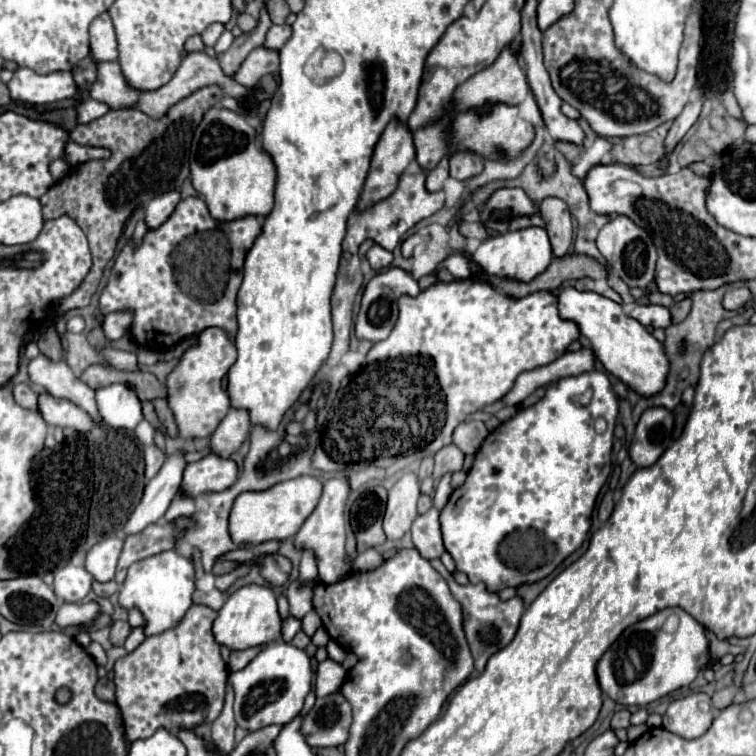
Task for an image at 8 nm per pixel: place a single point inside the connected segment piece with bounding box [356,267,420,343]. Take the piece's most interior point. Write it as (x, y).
(378, 312)

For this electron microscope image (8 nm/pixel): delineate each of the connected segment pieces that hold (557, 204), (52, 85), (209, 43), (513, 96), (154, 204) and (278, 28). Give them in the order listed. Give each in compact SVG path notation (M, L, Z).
M542 199L540 201L540 215L548 221L548 237L552 245L552 255L560 259L560 255L566 255L572 243L572 221L568 205L562 199Z
M16 69L8 83L12 99L22 99L34 105L56 103L74 97L76 85L72 73L56 71L50 75L38 75L32 69Z
M212 23L210 27L206 27L204 33L202 33L202 41L204 41L204 45L206 45L206 47L214 47L216 41L220 39L220 35L222 35L224 29L226 29L226 27L220 25L220 23Z
M504 47L504 51L500 53L500 57L484 71L472 75L464 85L460 85L454 93L454 99L456 99L456 107L452 109L452 115L458 113L458 111L466 111L466 109L480 109L484 111L488 105L494 105L494 103L522 103L528 95L530 95L530 85L528 85L528 79L518 63L518 55L512 55L512 51L508 51L508 47Z
M168 191L164 195L158 195L150 201L150 205L146 207L146 227L148 229L156 229L160 227L162 223L168 221L168 215L172 215L172 211L176 209L180 201L180 193L178 191Z
M272 25L266 33L266 41L264 41L264 47L268 47L270 51L280 51L284 47L284 43L290 39L290 25Z

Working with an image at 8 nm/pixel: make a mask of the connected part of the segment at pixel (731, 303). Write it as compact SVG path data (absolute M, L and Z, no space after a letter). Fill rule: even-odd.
M738 287L738 289L730 289L726 295L724 295L724 309L728 311L738 311L746 305L746 301L750 299L750 291L744 289L744 287Z

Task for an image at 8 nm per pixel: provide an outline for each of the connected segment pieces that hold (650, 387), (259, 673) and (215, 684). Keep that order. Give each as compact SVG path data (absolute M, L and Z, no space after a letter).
M568 287L560 289L558 309L562 319L576 323L580 333L590 341L596 359L608 373L622 379L640 397L652 397L660 393L664 379L668 379L668 355L664 355L664 345L656 341L656 337L652 337L636 319L626 317L622 305L598 293L580 293L574 287Z
M286 641L268 643L244 669L230 673L234 687L236 723L246 731L258 731L268 725L286 725L298 717L306 695L312 689L312 665L306 651Z
M192 605L178 627L164 631L160 635L152 635L144 639L132 653L120 657L114 663L114 685L116 685L116 703L124 717L126 741L146 739L154 735L160 727L168 731L178 729L196 729L202 723L212 723L224 705L224 689L226 689L226 663L220 657L220 645L214 641L212 623L218 611L206 605Z

